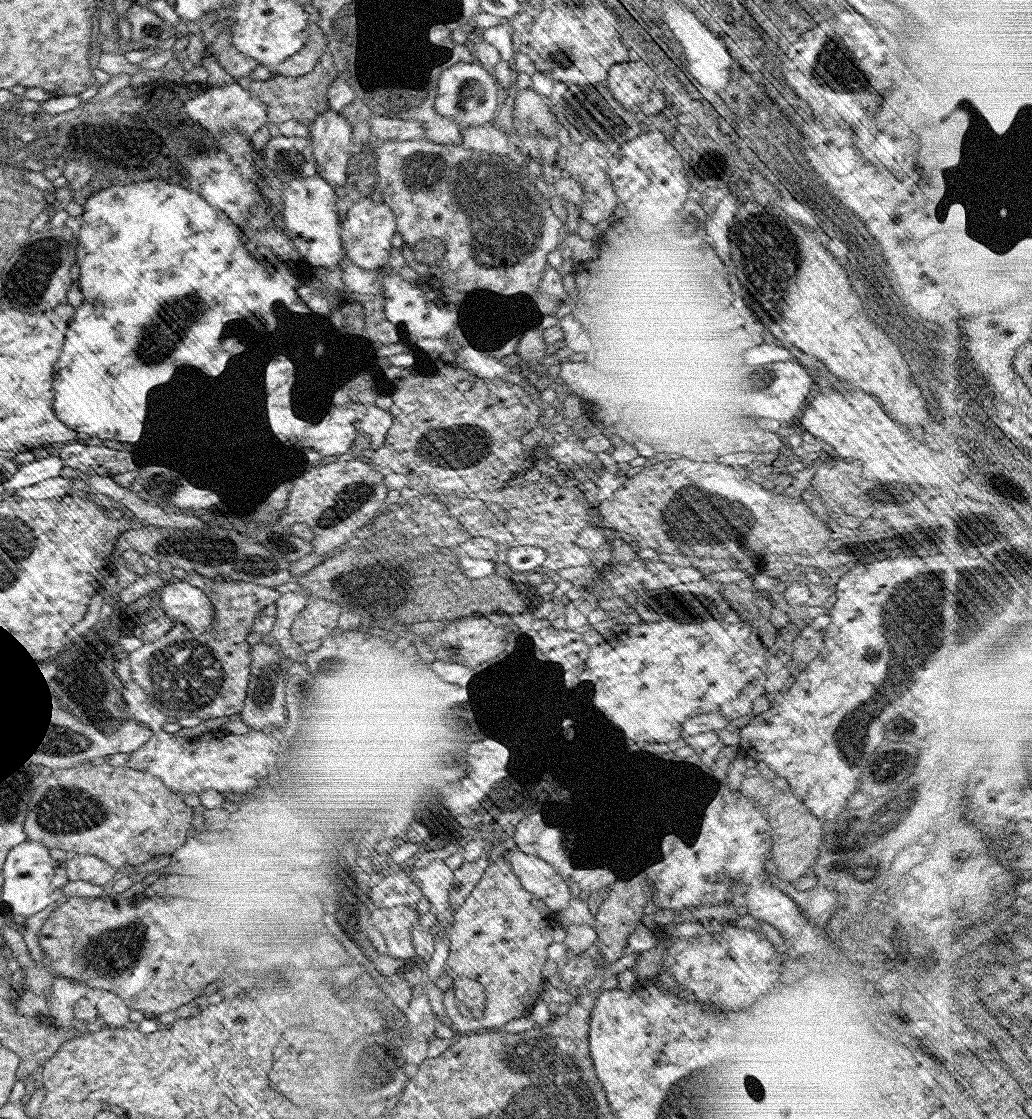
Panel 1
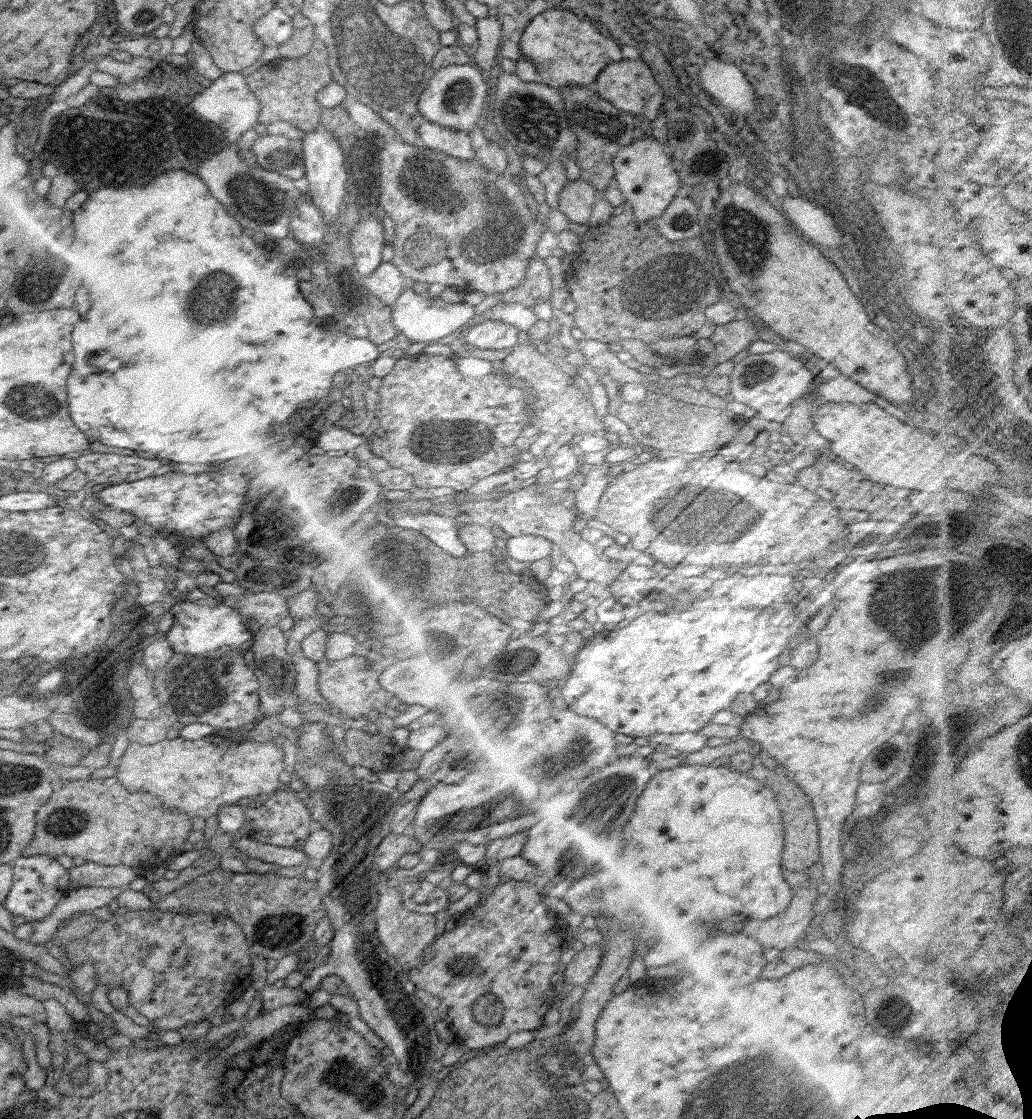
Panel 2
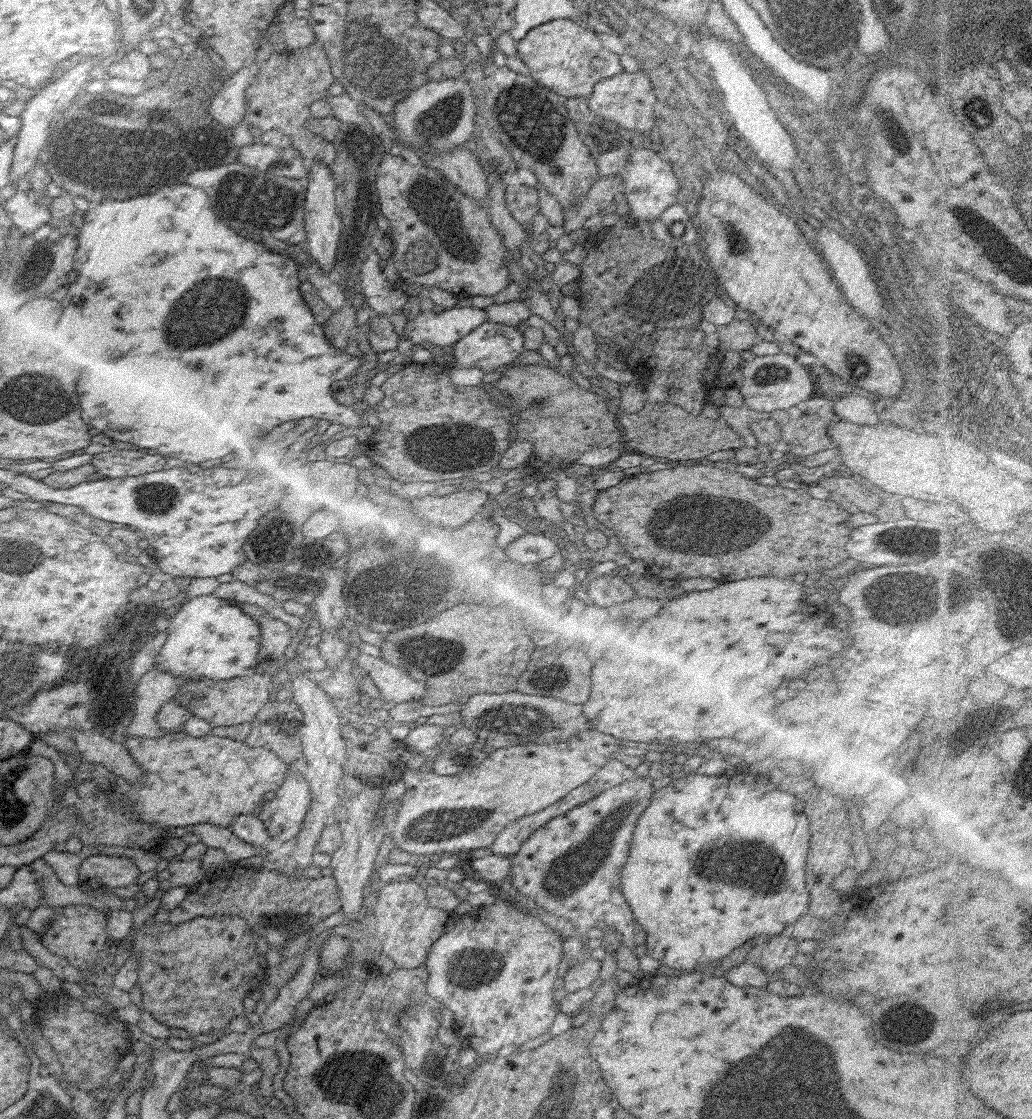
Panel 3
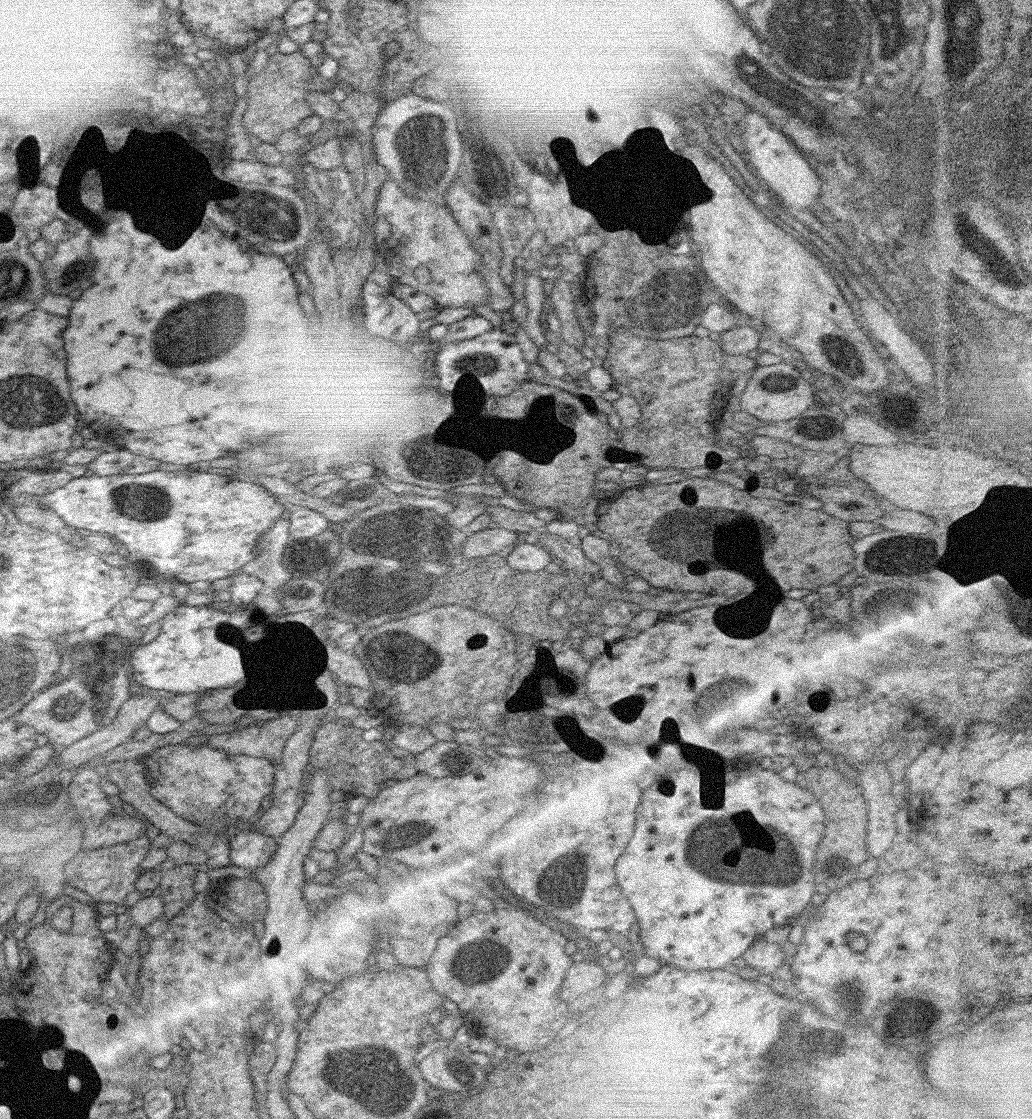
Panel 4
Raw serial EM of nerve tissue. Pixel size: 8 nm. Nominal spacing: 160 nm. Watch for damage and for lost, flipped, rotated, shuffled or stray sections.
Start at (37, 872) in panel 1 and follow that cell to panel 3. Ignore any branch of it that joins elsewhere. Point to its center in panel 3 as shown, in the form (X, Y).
(24, 890)

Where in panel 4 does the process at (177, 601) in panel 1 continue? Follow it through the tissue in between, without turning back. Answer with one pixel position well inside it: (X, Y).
(199, 651)

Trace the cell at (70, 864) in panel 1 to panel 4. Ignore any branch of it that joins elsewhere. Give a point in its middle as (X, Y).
(109, 875)

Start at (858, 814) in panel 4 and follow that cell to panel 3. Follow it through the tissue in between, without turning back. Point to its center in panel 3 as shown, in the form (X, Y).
(830, 854)

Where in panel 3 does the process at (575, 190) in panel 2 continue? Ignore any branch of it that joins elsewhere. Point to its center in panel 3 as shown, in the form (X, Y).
(602, 193)

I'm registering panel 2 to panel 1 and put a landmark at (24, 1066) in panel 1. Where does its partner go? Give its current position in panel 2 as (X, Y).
(30, 1073)

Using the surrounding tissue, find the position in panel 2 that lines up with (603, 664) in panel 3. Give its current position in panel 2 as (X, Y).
(589, 656)

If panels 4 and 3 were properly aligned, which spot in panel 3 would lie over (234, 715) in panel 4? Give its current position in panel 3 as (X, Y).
(250, 714)

